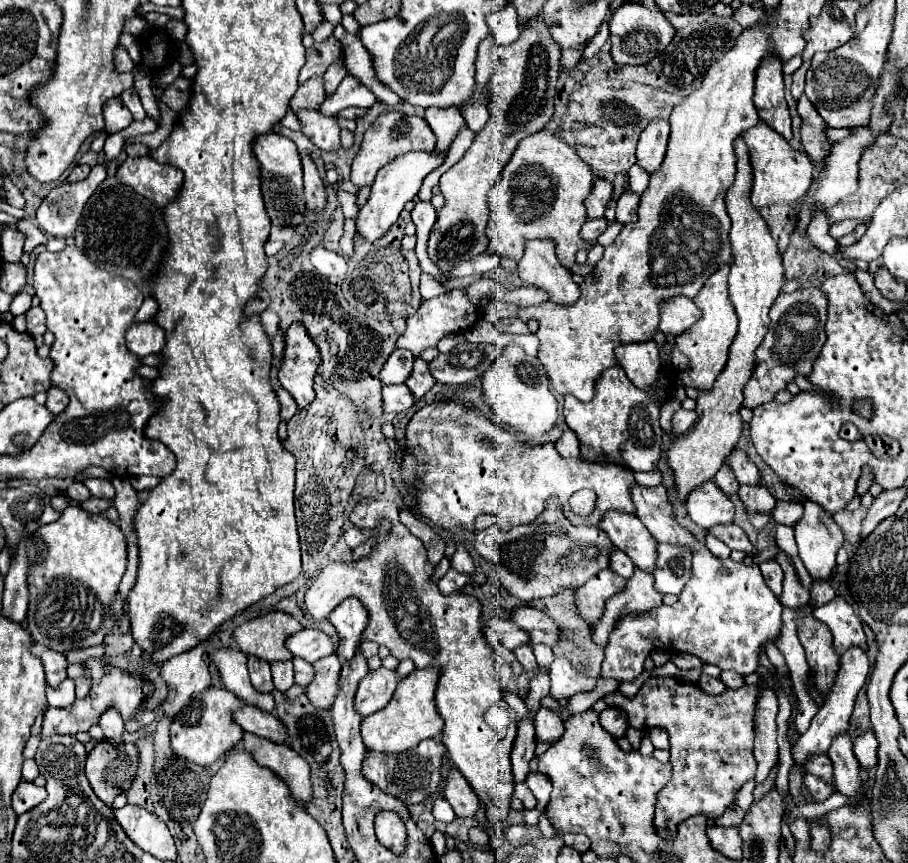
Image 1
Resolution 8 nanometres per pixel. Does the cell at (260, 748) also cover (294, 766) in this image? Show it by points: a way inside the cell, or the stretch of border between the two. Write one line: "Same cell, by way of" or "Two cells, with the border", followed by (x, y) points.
Same cell, by way of (280, 749)

